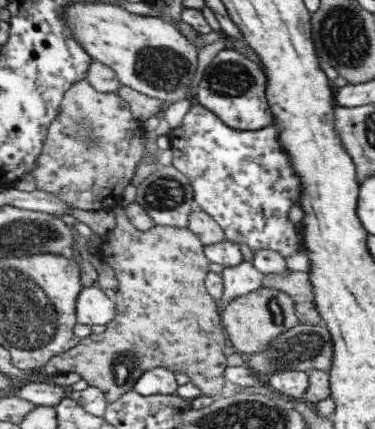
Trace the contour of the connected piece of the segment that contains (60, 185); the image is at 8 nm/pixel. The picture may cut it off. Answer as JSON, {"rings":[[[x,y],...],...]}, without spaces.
{"rings":[[[88,79],[77,82],[69,92],[65,94],[64,100],[61,102],[61,113],[55,118],[53,124],[49,128],[49,136],[45,142],[45,149],[42,151],[36,166],[32,169],[31,174],[35,177],[36,188],[38,190],[45,190],[50,194],[58,196],[60,201],[68,203],[68,206],[72,209],[79,209],[85,211],[97,211],[97,210],[113,210],[118,206],[124,194],[124,188],[130,184],[130,180],[134,178],[136,174],[136,166],[140,164],[140,160],[148,161],[146,158],[146,129],[142,125],[142,120],[138,119],[131,109],[131,104],[122,98],[117,92],[98,92],[91,84]]]}

